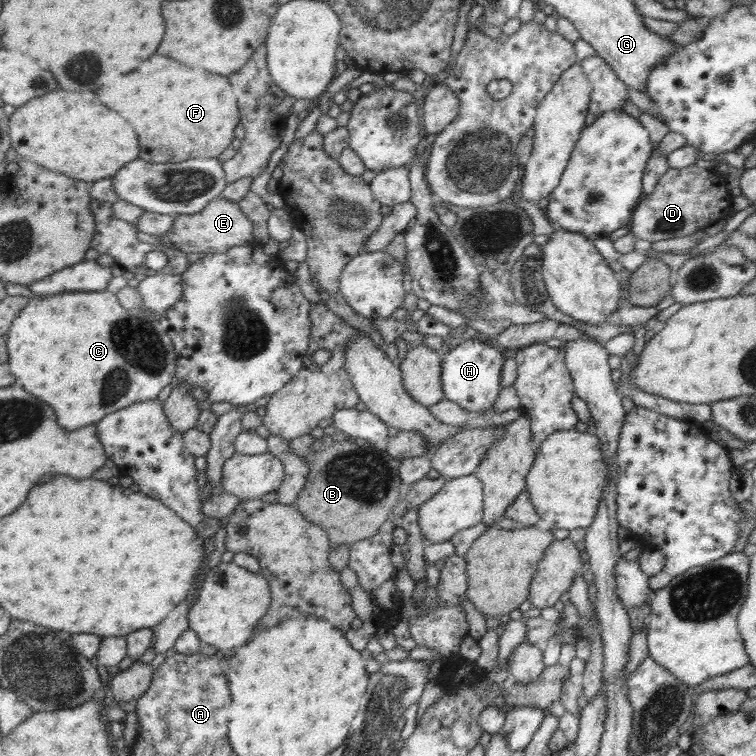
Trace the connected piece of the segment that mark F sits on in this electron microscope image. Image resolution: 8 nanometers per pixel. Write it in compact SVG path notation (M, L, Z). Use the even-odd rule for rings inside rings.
M152 56L112 86L100 88L100 100L120 112L140 138L140 158L158 164L192 158L216 158L231 148L236 126L241 124L236 95L228 78L202 68L188 68L166 56Z

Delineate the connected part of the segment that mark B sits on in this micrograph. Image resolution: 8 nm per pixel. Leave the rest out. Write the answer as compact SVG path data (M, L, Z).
M327 436L315 440L304 459L308 461L308 476L304 488L298 494L295 508L308 519L326 529L330 548L368 538L390 519L391 511L400 502L400 459L392 458L383 445L357 442L340 436Z

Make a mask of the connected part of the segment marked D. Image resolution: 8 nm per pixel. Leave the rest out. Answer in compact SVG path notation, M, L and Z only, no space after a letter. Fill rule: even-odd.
M686 166L685 168L680 168L679 170L676 170L674 168L670 168L666 173L664 173L656 183L656 186L654 190L645 197L642 197L642 199L637 203L636 208L633 210L631 222L629 225L629 230L634 233L634 235L637 236L638 239L642 240L648 240L648 242L654 243L658 241L668 240L671 238L676 237L683 237L686 235L690 235L692 233L696 233L696 231L702 231L706 227L714 224L717 220L722 219L728 219L730 216L734 214L733 207L731 206L733 204L733 195L730 194L728 191L728 181L727 176L720 174L716 170L710 170L710 169L704 169L704 168L698 168L698 166Z

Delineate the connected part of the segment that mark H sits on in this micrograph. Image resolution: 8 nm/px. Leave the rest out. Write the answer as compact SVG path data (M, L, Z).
M472 339L460 342L443 356L442 389L446 400L456 402L470 412L486 412L493 408L503 389L502 367L507 353L488 340Z

